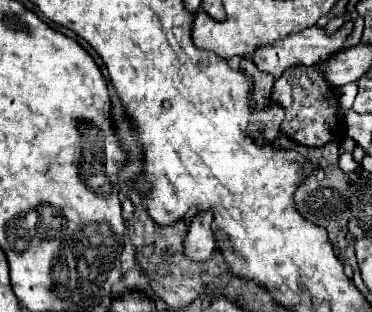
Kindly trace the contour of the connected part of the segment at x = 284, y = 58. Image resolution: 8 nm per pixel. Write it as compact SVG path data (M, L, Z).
M352 21L344 23L332 37L328 37L324 33L324 29L320 29L320 27L308 27L308 29L300 31L300 33L288 35L280 43L268 43L264 47L258 47L250 59L252 59L252 63L260 71L270 73L270 75L274 75L278 79L284 73L284 69L290 67L290 65L294 65L294 63L320 63L320 61L324 61L326 57L330 57L346 41L346 37L350 35L350 31L352 31Z

